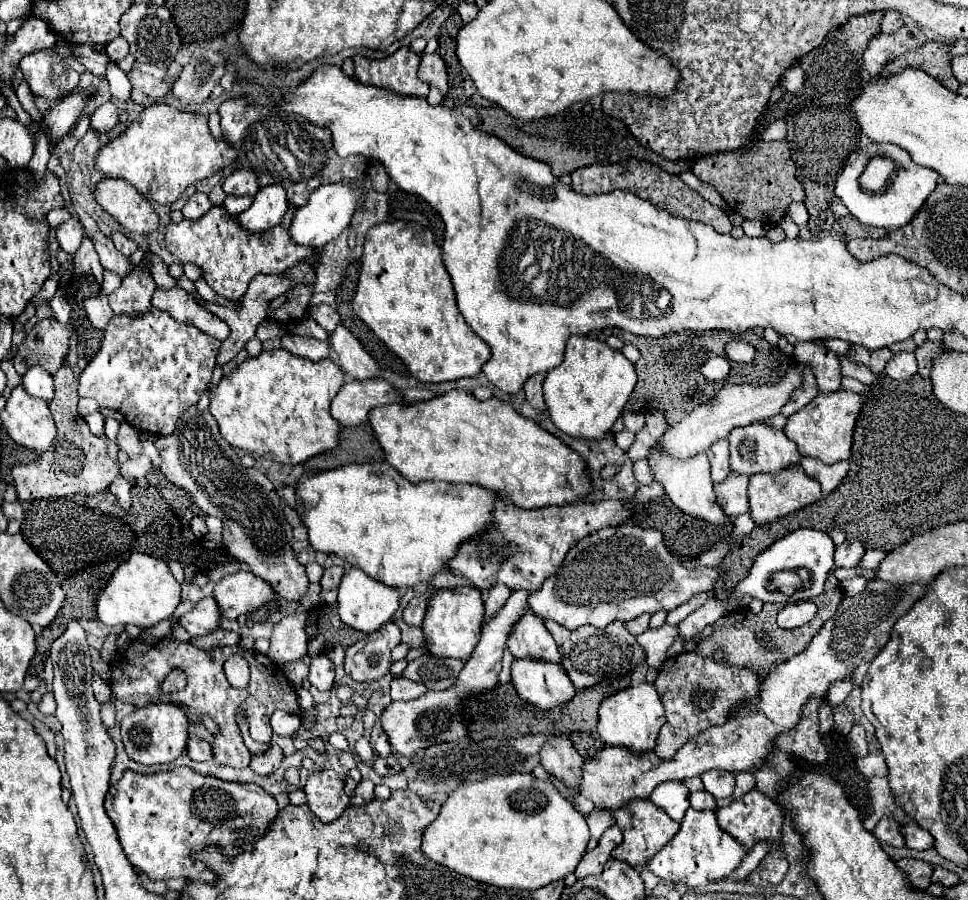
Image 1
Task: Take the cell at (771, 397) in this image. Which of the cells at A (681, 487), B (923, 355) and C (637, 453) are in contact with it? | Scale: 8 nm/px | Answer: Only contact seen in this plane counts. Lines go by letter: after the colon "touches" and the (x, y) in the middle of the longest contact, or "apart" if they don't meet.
A: touches (675, 457)
B: apart
C: touches (662, 436)

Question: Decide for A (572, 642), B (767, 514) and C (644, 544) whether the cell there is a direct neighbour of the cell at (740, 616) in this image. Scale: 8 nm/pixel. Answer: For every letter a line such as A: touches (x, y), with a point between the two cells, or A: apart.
A: apart
B: apart
C: apart

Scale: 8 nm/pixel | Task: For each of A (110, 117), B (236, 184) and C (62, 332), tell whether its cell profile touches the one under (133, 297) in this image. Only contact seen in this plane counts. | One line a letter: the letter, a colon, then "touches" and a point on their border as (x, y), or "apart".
A: apart
B: apart
C: apart

